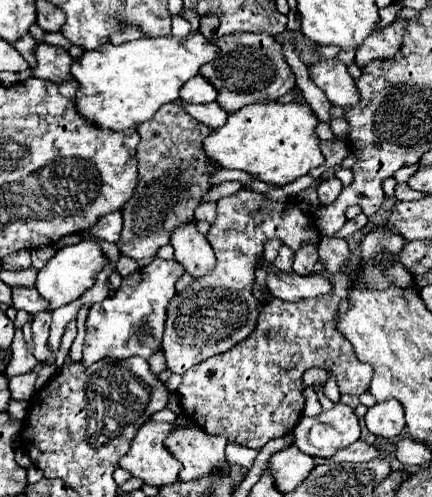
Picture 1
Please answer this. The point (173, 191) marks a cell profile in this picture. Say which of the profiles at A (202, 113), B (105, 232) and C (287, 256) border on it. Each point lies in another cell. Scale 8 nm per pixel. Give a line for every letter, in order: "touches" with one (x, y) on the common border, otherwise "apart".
A: touches (192, 116)
B: touches (121, 226)
C: apart

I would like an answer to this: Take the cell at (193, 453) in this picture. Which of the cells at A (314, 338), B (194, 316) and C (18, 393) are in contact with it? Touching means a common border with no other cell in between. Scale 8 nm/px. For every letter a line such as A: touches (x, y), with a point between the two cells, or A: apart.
A: touches (206, 432)
B: apart
C: apart

